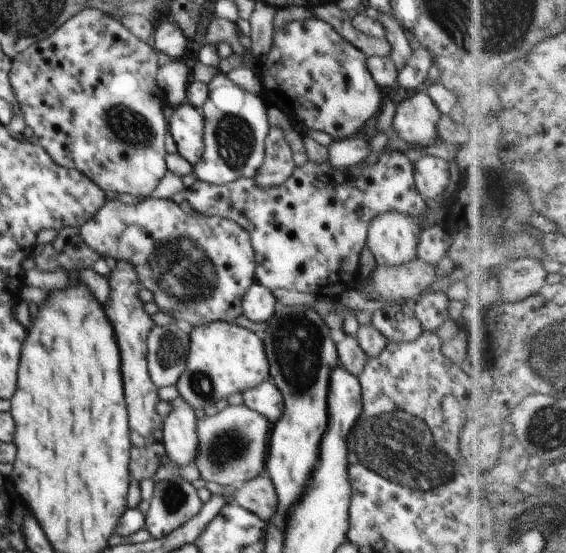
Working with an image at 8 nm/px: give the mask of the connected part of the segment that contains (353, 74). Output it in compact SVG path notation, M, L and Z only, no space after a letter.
M317 16L291 21L283 27L274 29L273 46L263 56L263 68L270 71L271 100L278 100L277 107L308 132L327 132L334 140L361 136L363 124L381 111L382 100L382 89L366 66L368 58Z

